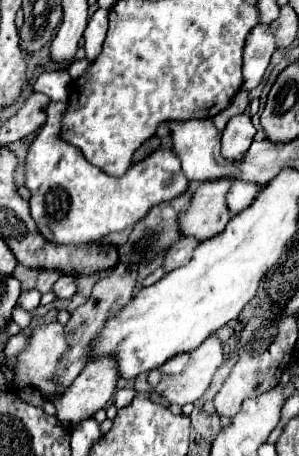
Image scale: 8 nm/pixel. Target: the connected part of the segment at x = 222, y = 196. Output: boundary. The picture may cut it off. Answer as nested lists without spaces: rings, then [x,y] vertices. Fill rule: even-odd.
[[[216,180],[198,184],[190,206],[180,214],[180,234],[194,236],[198,242],[220,234],[232,214],[226,206],[226,194],[234,180]]]

